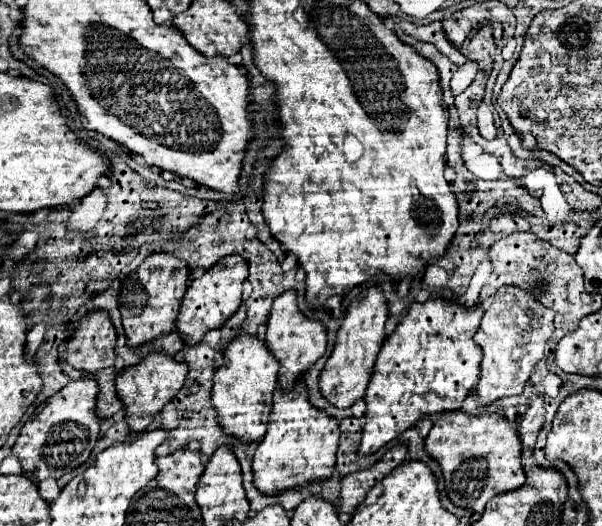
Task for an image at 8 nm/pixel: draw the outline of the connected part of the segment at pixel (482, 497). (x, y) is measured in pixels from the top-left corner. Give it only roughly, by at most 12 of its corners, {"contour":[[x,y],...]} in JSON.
{"contour":[[437,414],[425,450],[467,510],[525,482],[517,424]]}

